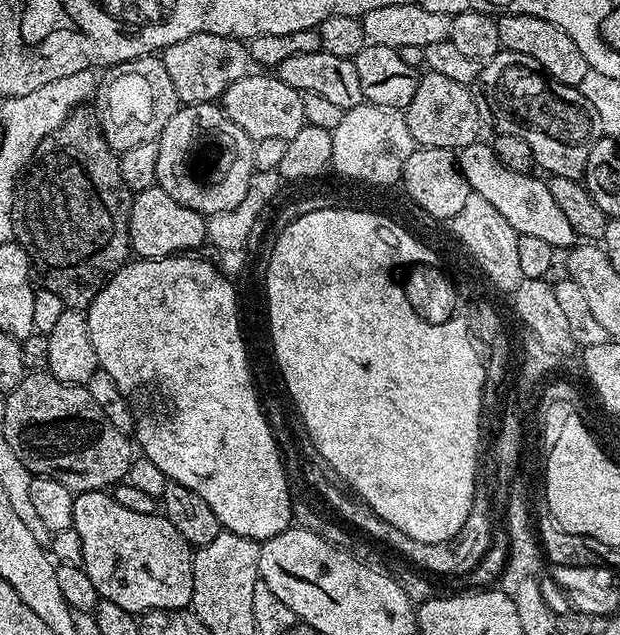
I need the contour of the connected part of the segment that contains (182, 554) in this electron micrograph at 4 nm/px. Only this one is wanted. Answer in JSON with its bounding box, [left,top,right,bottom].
[73,491,194,615]

